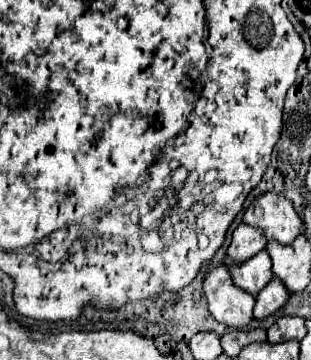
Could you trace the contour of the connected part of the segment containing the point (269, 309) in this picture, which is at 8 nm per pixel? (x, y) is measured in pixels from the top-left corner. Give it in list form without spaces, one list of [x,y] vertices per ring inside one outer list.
[[[272,277],[272,281],[268,281],[268,285],[256,295],[256,305],[254,305],[254,319],[264,319],[268,315],[272,315],[274,311],[278,311],[284,301],[288,301],[290,293],[284,287],[284,283],[278,277]]]

